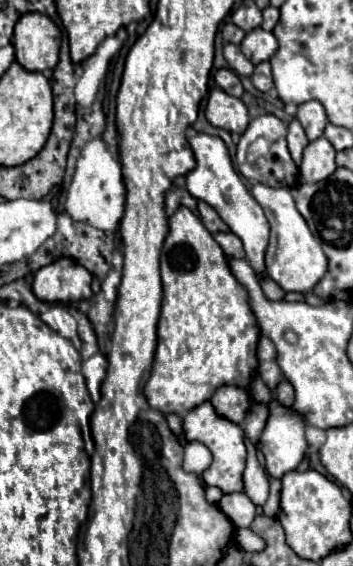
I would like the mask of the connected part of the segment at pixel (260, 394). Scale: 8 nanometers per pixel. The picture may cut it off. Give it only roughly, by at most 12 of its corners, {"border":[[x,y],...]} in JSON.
{"border":[[259,375],[249,393],[271,409],[261,447],[269,477],[299,467],[305,419],[281,407]]}

